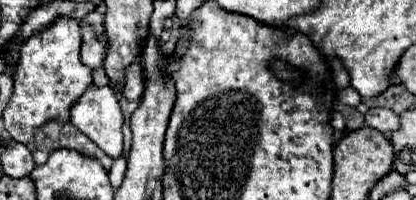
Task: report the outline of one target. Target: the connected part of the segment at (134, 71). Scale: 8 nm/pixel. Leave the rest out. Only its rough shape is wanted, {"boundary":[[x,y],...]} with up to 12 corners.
{"boundary":[[139,63],[125,69],[123,97],[139,101],[143,93],[143,69]]}

